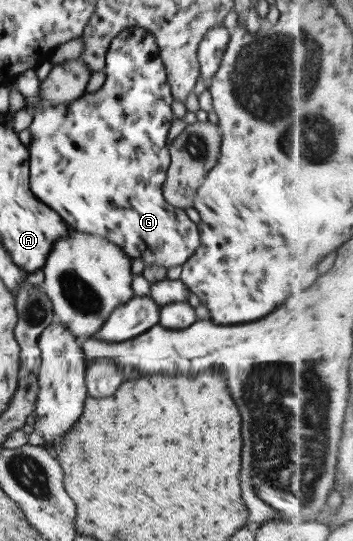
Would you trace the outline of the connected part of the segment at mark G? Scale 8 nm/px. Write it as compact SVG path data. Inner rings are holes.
M133 27L121 31L121 34L110 42L104 61L105 82L99 87L98 91L94 93L85 92L78 99L67 103L55 104L54 106L37 106L35 108L31 123L26 128L31 136L31 143L27 146L29 189L35 199L55 211L69 228L107 238L109 242L119 246L129 258L140 258L144 266L158 265L168 268L181 265L199 246L199 233L197 233L196 223L189 220L183 210L169 205L162 196L162 183L170 163L168 146L165 140L167 140L167 132L173 117L171 114L172 96L166 81L164 66L158 57L158 48L154 38L145 29Z

